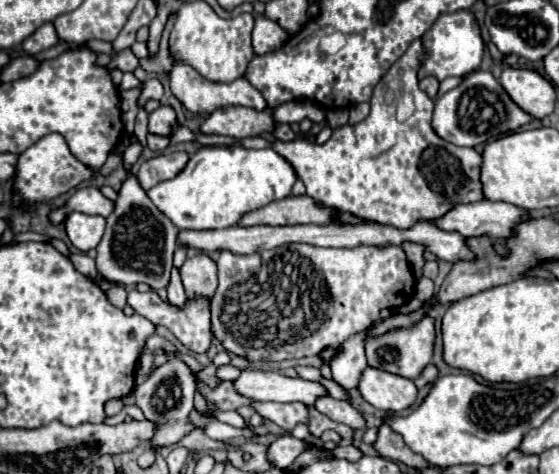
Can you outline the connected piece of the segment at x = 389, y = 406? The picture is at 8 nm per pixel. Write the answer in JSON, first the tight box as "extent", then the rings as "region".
{"extent":[358,366,418,412],"region":[[[370,366],[364,370],[358,390],[366,402],[384,412],[402,412],[414,406],[418,398],[418,388],[412,380]]]}

